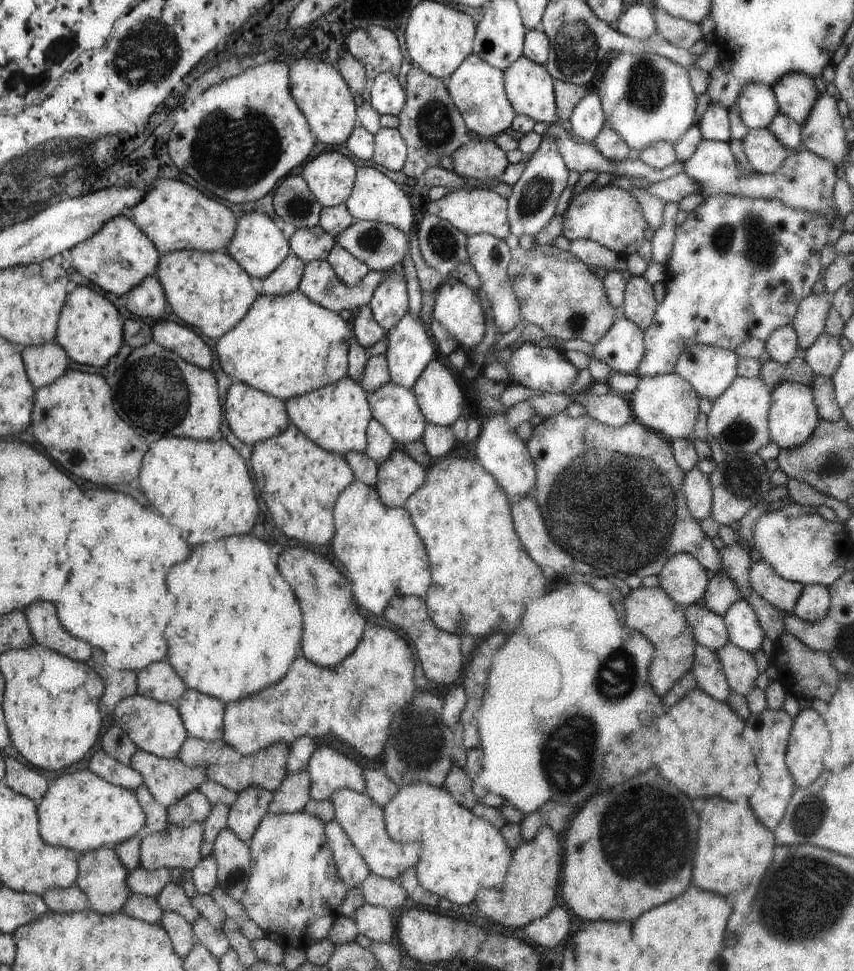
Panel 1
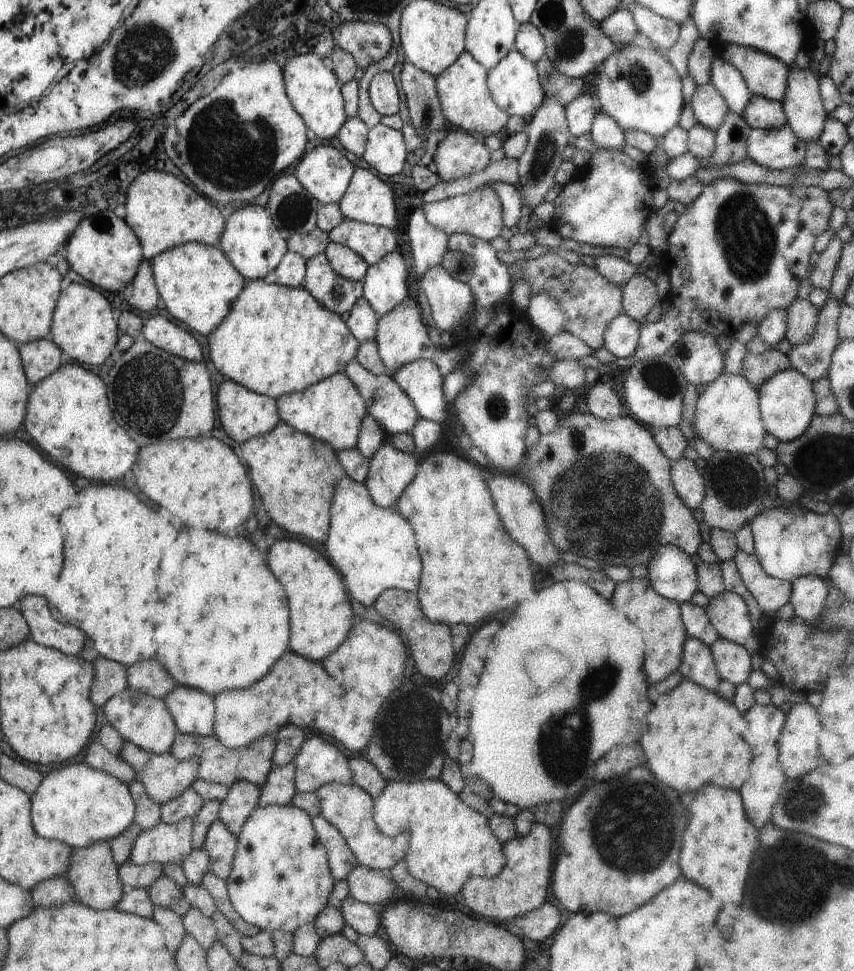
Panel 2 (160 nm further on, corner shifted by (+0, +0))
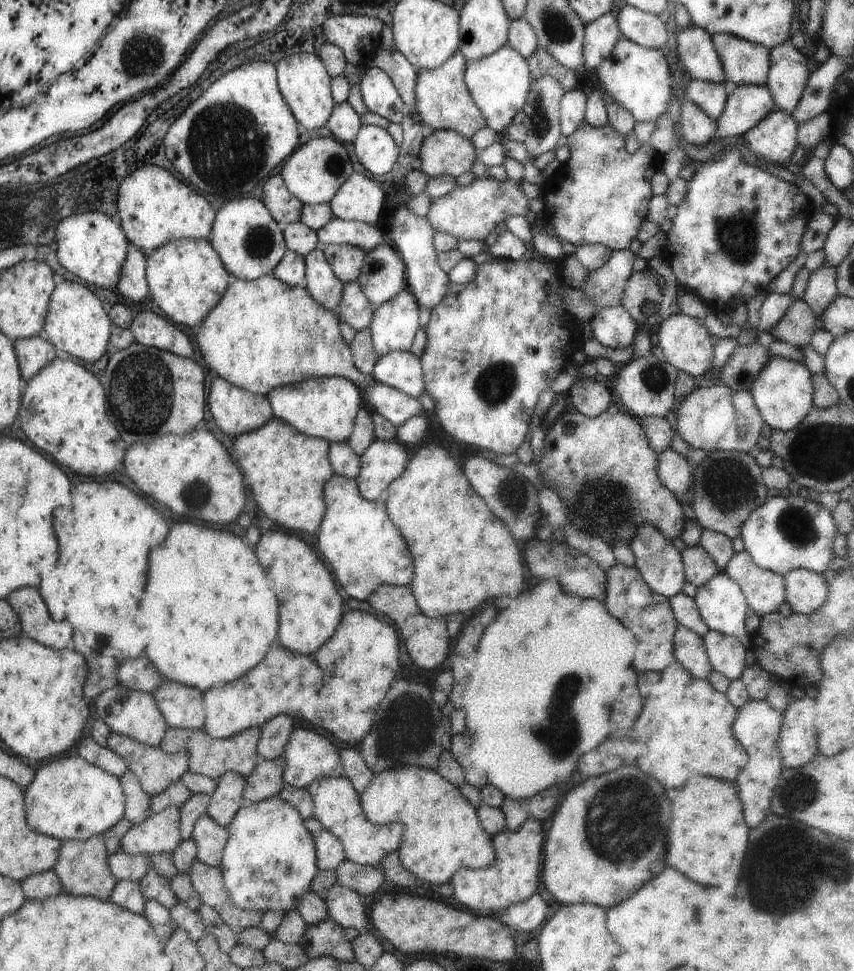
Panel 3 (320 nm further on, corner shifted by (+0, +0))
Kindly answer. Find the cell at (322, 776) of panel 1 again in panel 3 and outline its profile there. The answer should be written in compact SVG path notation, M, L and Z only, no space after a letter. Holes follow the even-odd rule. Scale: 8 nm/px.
M296 728L289 738L283 754L288 762L285 770L285 785L294 788L307 789L316 779L340 778L345 774L345 764L338 758L338 748L322 734L308 730L308 728Z

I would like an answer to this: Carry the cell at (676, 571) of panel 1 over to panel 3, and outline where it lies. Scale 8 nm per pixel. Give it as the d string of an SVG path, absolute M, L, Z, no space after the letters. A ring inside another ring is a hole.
M641 524L638 528L634 540L627 544L636 559L635 568L642 574L646 585L653 590L654 593L672 599L680 594L686 581L686 572L684 572L684 564L680 558L680 552L672 546L672 542L666 538L665 534L658 532L656 528Z

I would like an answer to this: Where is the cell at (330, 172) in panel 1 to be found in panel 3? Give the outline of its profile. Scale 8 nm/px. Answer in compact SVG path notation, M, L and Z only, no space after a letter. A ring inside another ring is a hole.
M312 138L290 155L279 175L285 181L289 191L304 205L306 203L318 205L329 204L345 185L346 180L350 179L352 172L354 168L352 168L352 162L344 144L332 138Z

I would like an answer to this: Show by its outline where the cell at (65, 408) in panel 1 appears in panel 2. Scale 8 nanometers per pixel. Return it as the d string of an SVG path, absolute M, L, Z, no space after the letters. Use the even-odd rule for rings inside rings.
M64 361L50 376L33 385L27 406L30 416L26 416L24 430L38 444L38 448L42 448L42 452L46 452L56 464L74 472L76 476L96 482L112 482L122 478L138 458L138 444L120 424L116 424L113 412L108 408L104 382L94 372L78 364Z

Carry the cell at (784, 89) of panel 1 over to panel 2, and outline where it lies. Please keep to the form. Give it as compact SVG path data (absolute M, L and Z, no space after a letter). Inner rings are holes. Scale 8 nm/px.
M736 43L726 45L719 55L738 69L753 95L780 102L785 97L786 83L790 70L789 65L786 63L755 48L743 47Z

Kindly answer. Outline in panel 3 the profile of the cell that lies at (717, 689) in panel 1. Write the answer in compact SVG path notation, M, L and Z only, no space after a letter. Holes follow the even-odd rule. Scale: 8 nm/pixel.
M680 626L675 638L676 662L691 676L708 680L713 669L704 647L702 637Z

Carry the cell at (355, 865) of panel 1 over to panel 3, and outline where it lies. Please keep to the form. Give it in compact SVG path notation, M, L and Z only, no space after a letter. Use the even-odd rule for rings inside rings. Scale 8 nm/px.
M316 817L308 818L305 824L309 832L318 836L318 864L322 864L322 870L336 870L342 862L348 860L345 846Z

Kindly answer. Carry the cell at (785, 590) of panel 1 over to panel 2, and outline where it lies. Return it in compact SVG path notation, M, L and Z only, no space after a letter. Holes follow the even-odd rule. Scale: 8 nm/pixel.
M737 549L733 560L744 586L756 599L765 620L789 602L791 582L768 576L754 553L748 554Z

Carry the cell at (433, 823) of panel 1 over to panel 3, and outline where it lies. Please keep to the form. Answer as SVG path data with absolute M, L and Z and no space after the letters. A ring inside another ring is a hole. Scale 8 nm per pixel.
M402 767L375 774L372 783L361 795L361 804L365 816L374 825L402 824L404 826L404 840L397 854L404 868L420 880L426 880L430 884L444 884L450 880L450 876L454 878L454 875L462 869L488 868L497 859L493 838L478 822L476 807L468 798L462 796L461 790L456 785L450 784L434 769Z

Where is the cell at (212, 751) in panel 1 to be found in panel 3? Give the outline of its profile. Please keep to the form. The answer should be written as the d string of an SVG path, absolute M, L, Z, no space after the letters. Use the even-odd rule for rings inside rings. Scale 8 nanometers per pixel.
M169 727L159 748L169 754L190 752L189 772L194 774L208 776L215 781L230 772L236 772L238 775L248 778L260 762L260 754L258 753L258 747L261 744L260 738L260 728L247 728L245 731L238 732L237 735L225 739L214 739L203 729Z

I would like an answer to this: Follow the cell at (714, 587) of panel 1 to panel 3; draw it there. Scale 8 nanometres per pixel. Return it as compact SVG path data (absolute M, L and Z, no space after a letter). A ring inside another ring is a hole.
M701 545L684 547L682 561L684 572L686 572L686 581L696 588L708 584L719 573L714 560Z

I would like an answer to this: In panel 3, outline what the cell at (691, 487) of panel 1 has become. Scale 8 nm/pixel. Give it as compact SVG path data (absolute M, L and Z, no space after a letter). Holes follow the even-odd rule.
M671 448L659 454L658 473L661 482L680 499L690 486L694 486L693 468L694 465L688 459Z

